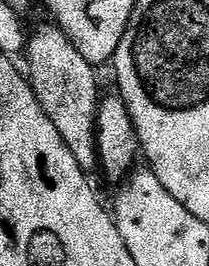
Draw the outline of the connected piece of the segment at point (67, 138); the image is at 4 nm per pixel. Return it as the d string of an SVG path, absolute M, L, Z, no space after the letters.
M52 21L41 23L29 39L29 71L27 78L33 85L33 92L43 105L43 113L51 117L51 125L59 129L59 137L71 149L75 161L86 173L96 172L99 167L97 157L97 75L94 64L89 63L75 49L75 45L63 33L63 29Z

